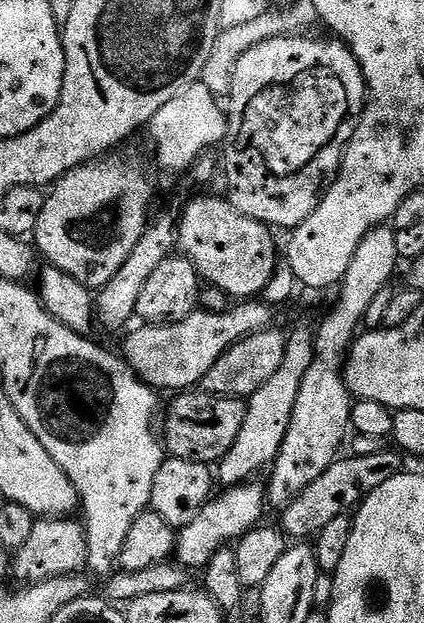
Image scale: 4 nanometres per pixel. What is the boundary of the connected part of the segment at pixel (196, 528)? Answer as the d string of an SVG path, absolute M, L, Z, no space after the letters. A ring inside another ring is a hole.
M250 480L240 486L226 489L225 494L218 493L210 498L209 503L191 520L191 524L176 531L177 546L175 558L180 565L190 572L204 571L211 556L226 544L236 543L249 530L253 530L262 521L267 511L267 490L260 481Z

